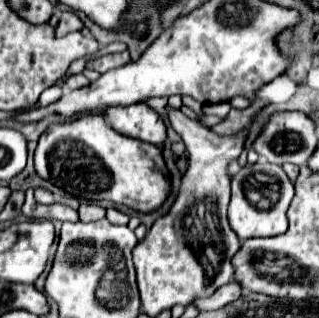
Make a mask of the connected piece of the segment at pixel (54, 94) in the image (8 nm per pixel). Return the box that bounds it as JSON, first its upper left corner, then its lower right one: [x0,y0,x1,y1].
[31,85,63,108]

